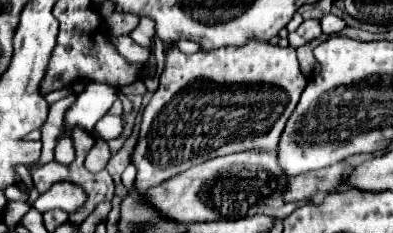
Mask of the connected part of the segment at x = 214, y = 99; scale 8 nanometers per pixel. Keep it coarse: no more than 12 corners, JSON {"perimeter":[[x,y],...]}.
{"perimeter":[[267,42],[171,44],[135,192],[275,150],[307,78]]}

